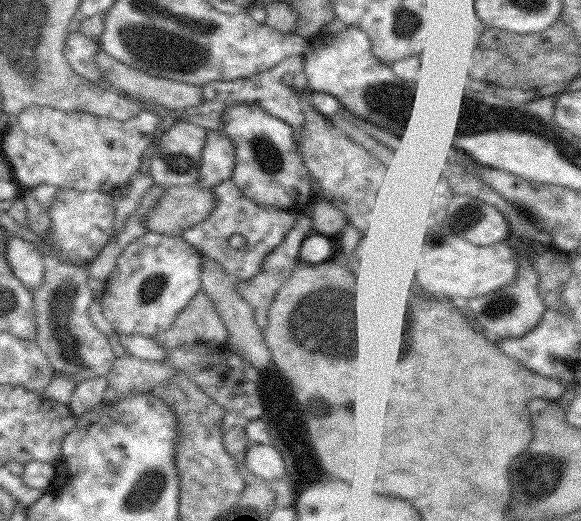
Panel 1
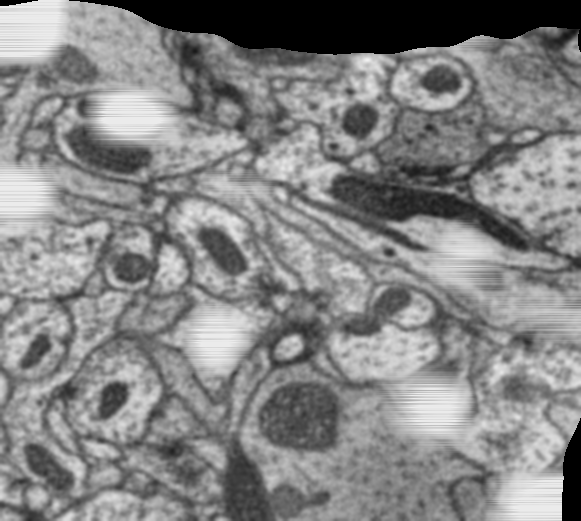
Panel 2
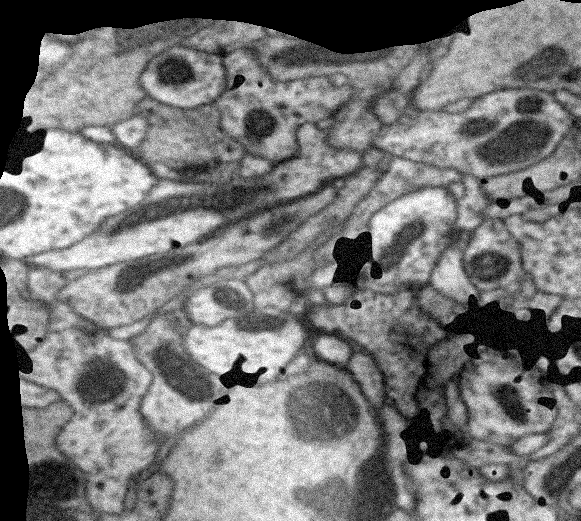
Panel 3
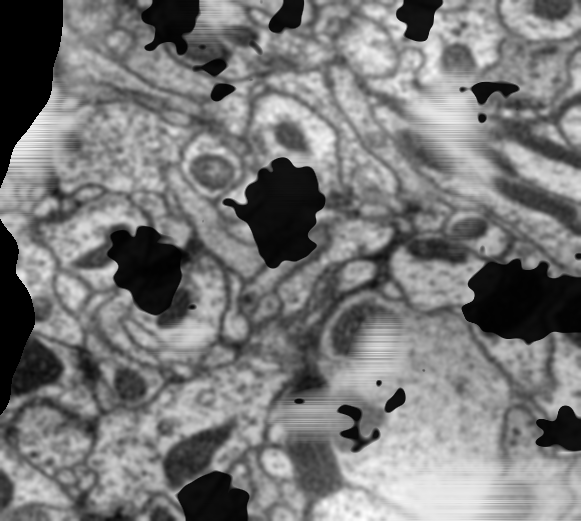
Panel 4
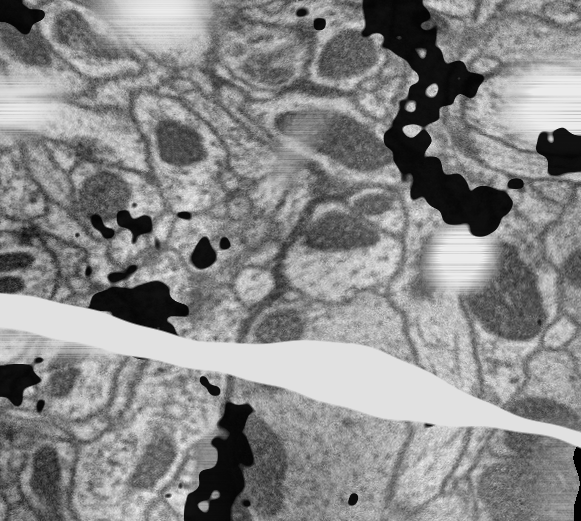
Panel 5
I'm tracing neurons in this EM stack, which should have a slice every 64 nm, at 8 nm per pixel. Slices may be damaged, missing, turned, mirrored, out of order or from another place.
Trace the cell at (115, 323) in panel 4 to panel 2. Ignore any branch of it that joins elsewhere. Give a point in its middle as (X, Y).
(55, 422)

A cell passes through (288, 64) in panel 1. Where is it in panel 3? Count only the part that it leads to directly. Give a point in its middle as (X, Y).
(403, 176)

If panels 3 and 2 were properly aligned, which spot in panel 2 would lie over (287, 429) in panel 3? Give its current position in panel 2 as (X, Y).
(331, 431)

